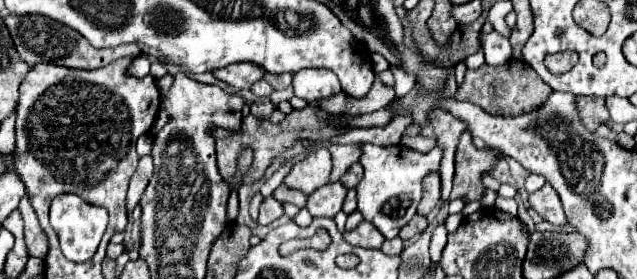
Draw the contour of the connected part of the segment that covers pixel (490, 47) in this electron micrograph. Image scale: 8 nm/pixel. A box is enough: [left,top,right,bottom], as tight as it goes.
[481,31,511,65]

